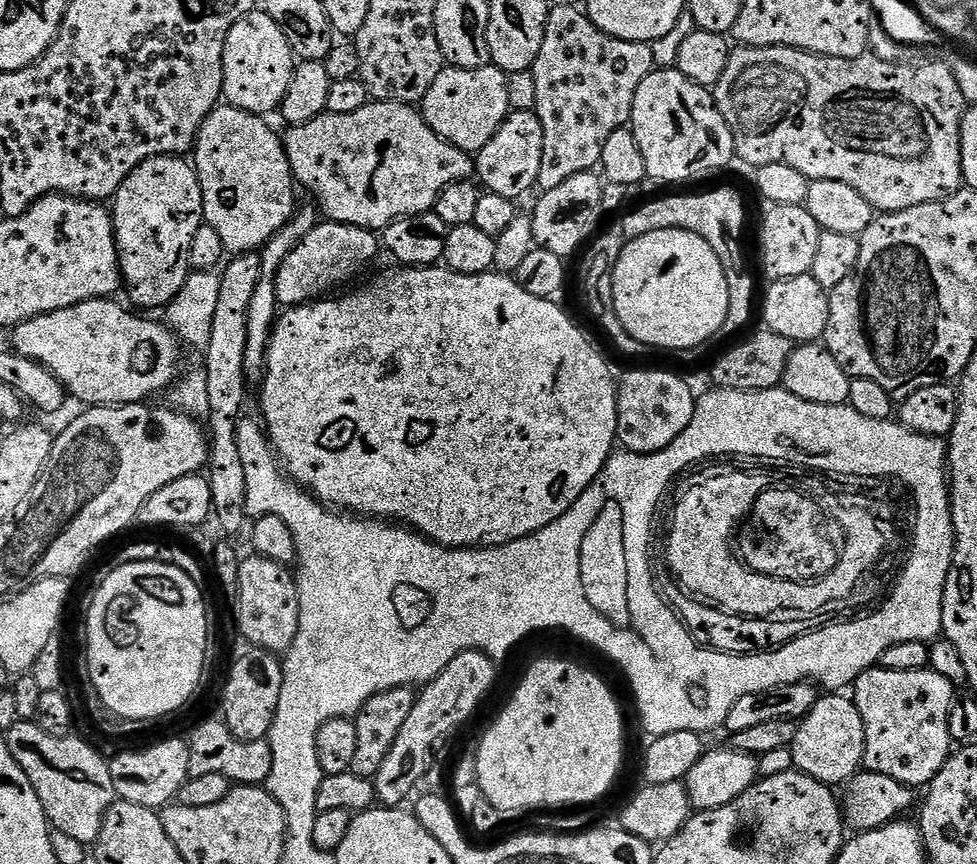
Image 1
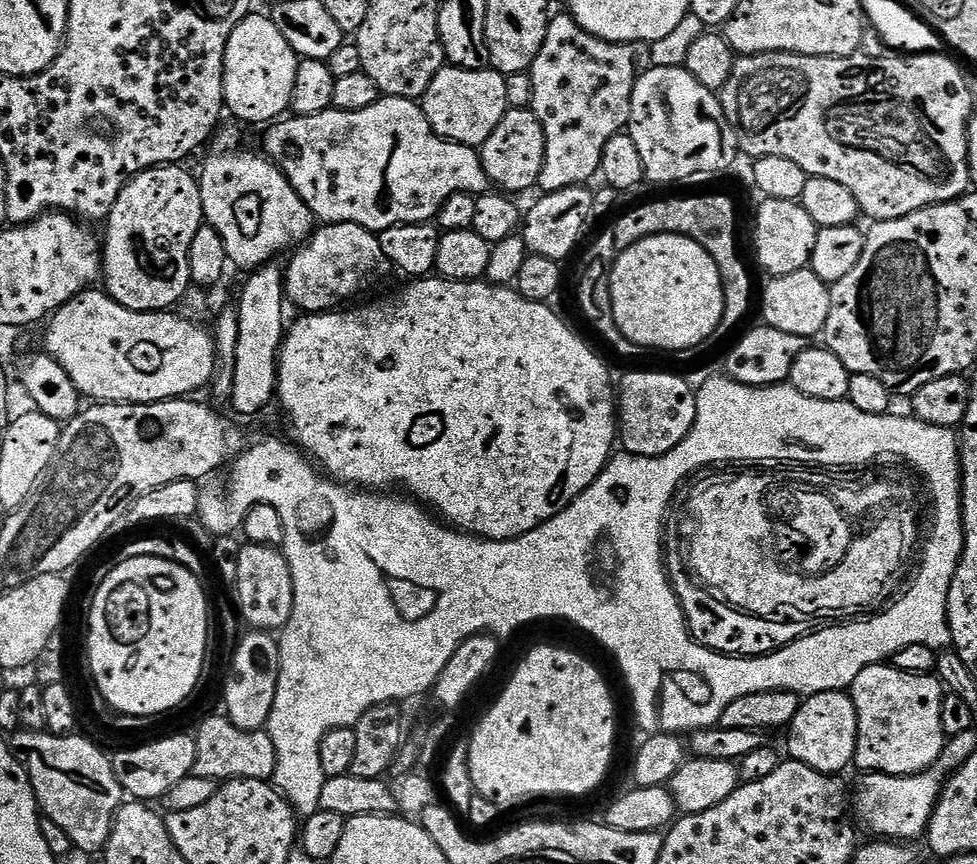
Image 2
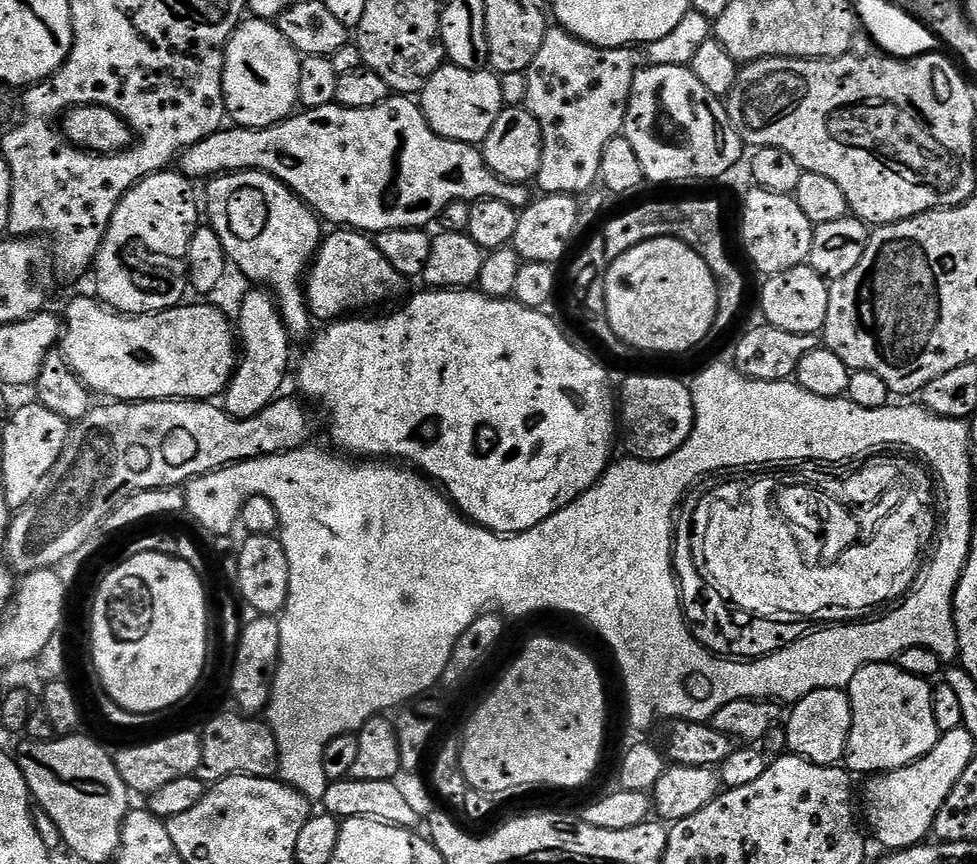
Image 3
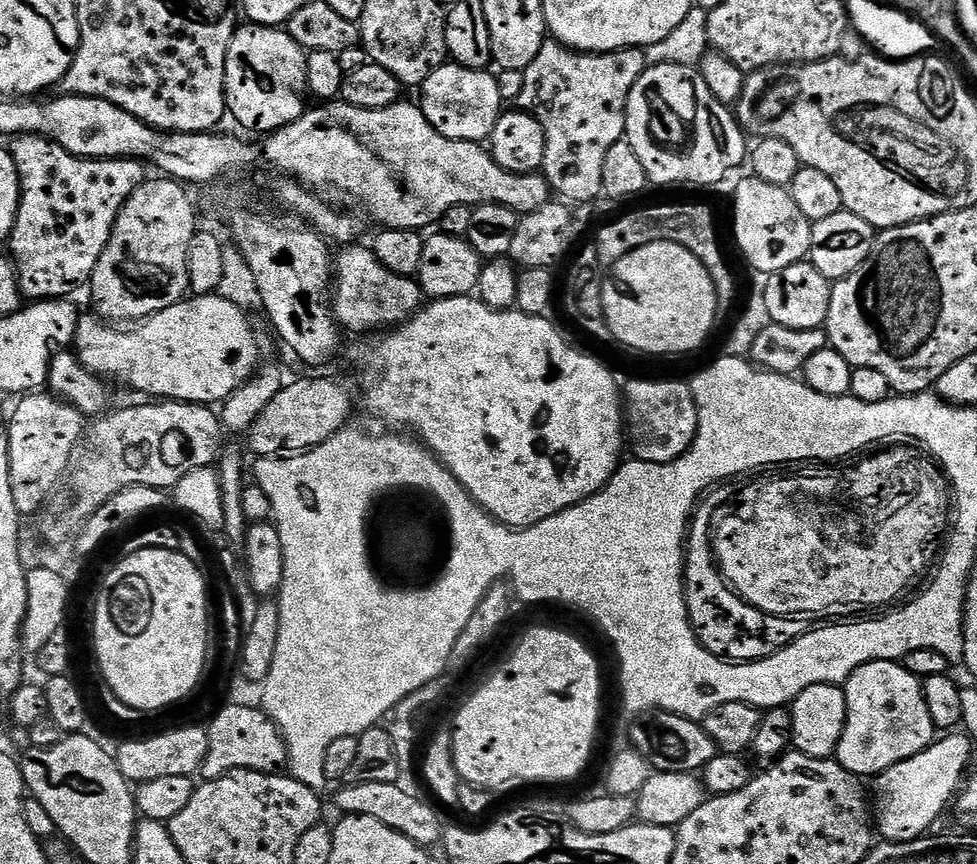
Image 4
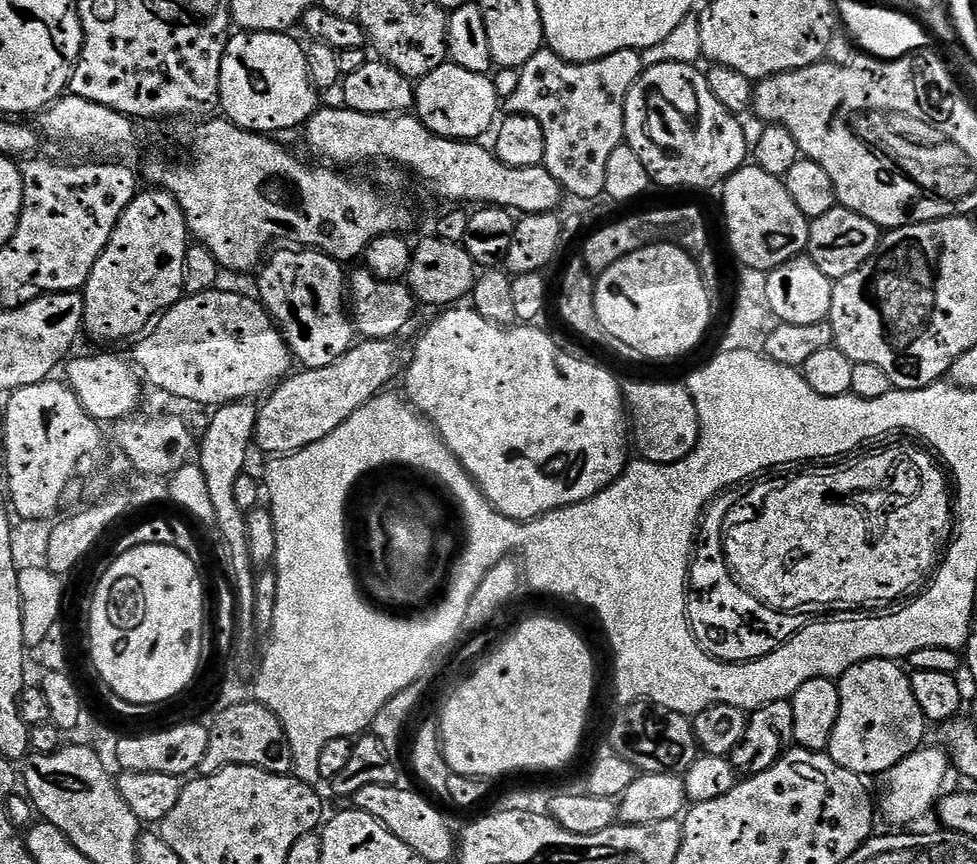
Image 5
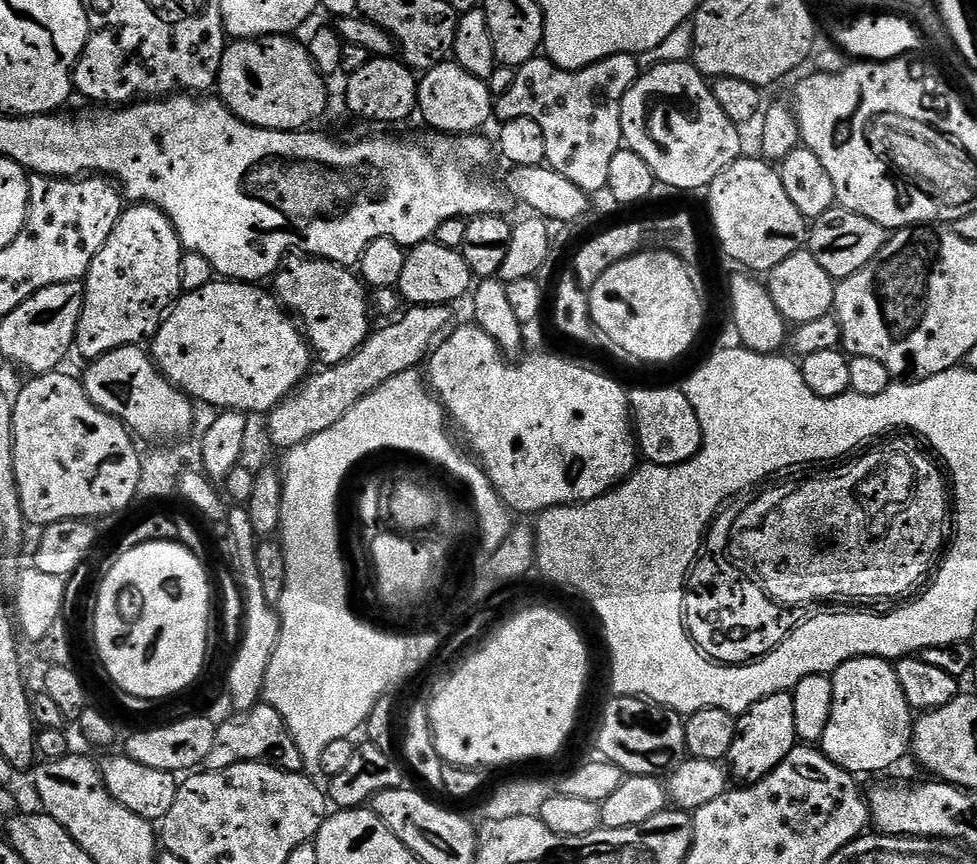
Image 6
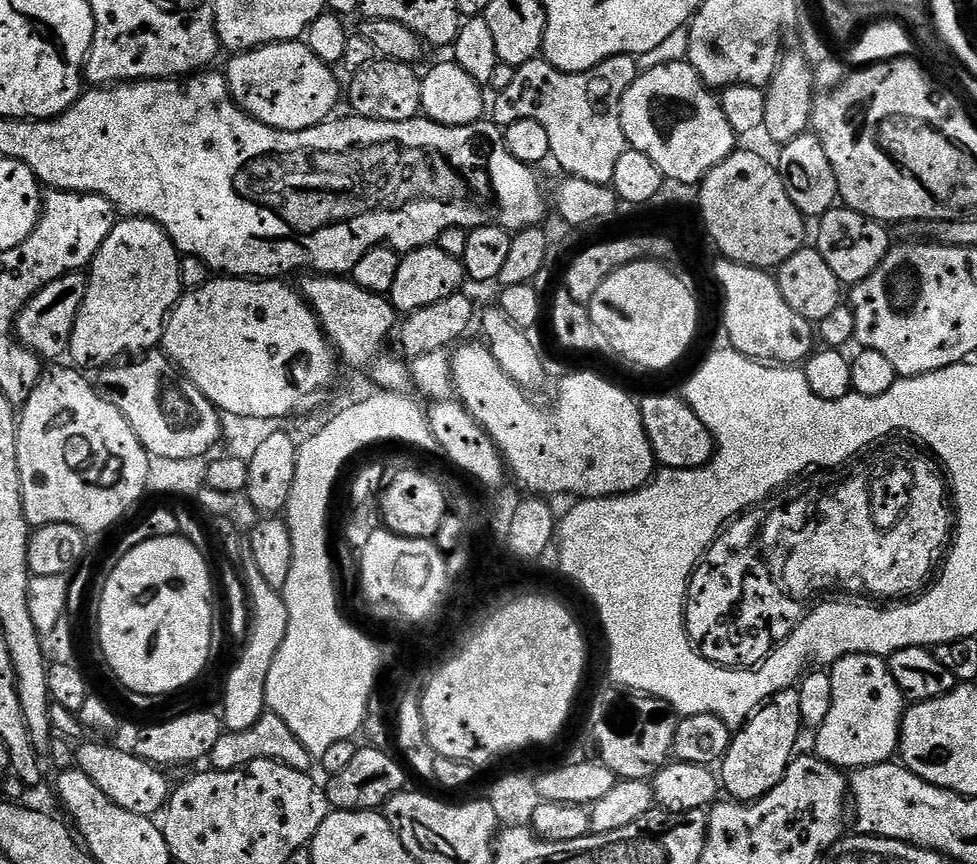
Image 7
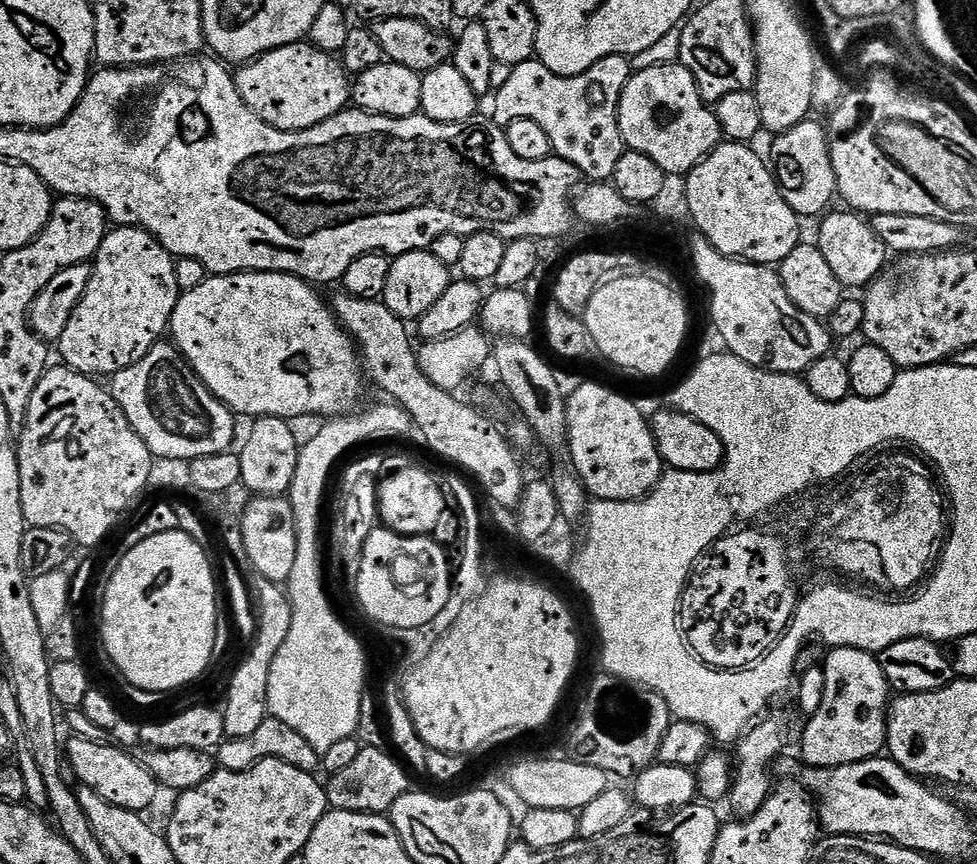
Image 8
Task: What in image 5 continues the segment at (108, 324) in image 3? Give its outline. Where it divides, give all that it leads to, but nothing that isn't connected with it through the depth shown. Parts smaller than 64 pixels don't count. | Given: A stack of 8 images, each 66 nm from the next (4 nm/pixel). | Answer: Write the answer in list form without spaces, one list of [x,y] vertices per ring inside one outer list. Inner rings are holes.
[[[213,290],[197,296],[185,295],[159,317],[155,327],[140,342],[136,348],[136,356],[134,355],[134,364],[142,373],[143,379],[180,400],[189,400],[192,404],[219,406],[233,404],[235,400],[252,402],[257,399],[255,396],[267,397],[294,368],[292,351],[284,340],[284,333],[277,328],[276,321],[259,299],[244,297],[242,294]]]

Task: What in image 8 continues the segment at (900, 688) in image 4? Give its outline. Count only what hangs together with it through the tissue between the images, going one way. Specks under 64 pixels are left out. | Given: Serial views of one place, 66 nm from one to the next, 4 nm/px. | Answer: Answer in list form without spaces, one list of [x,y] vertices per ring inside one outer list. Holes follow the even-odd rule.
[[[832,648],[822,661],[826,691],[822,706],[807,717],[804,737],[800,740],[803,763],[809,769],[837,768],[869,760],[885,751],[888,739],[890,685],[879,659],[862,648]]]

